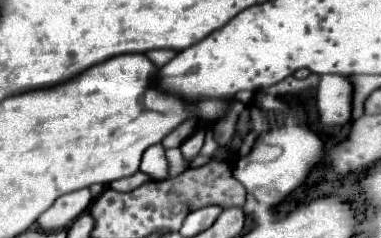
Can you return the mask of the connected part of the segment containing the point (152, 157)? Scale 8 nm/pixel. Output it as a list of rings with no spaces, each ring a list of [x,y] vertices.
[[[157,143],[157,145],[145,149],[143,161],[141,161],[141,171],[149,173],[157,181],[161,181],[161,179],[167,177],[167,159],[165,159],[163,145]]]

